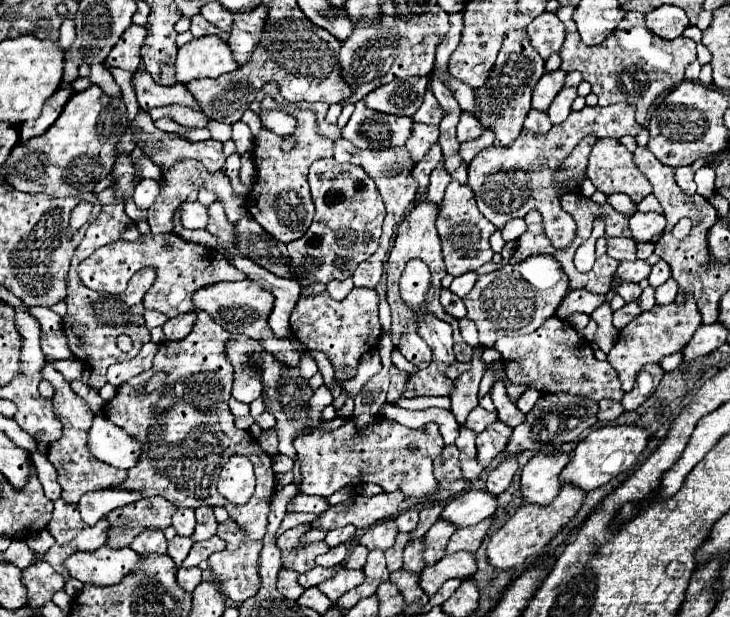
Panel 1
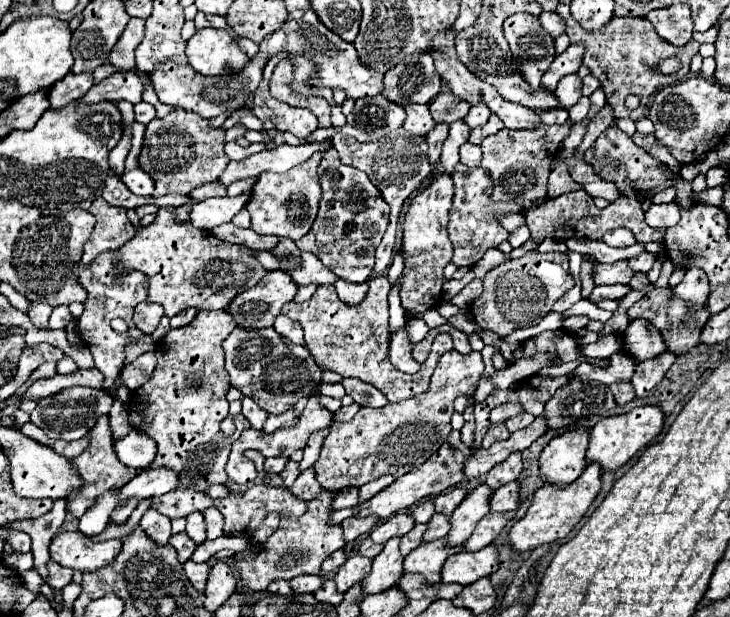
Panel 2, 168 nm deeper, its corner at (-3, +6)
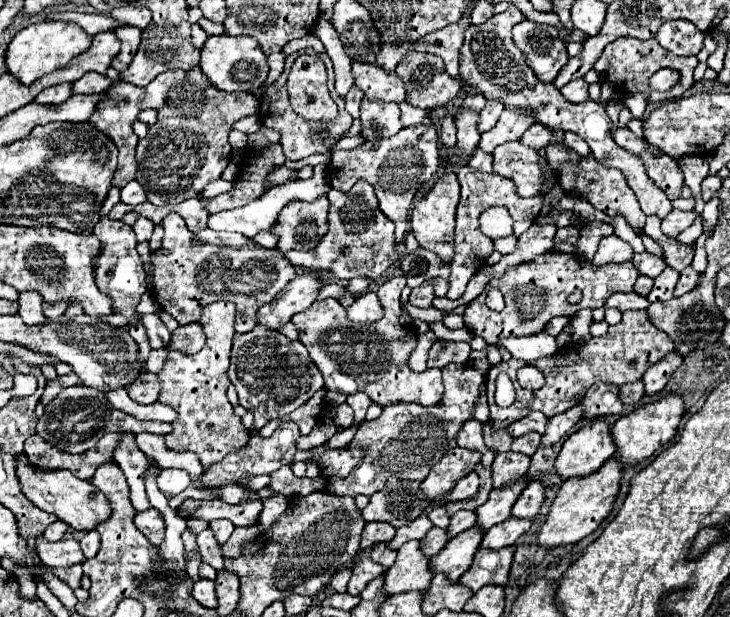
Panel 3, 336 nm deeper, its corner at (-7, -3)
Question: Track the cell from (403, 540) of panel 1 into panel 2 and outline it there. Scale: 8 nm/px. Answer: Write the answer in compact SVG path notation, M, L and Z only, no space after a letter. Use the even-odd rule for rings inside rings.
M415 524L415 528L401 538L401 554L403 556L407 556L411 550L415 550L421 544L421 536L425 530L427 530L425 524Z

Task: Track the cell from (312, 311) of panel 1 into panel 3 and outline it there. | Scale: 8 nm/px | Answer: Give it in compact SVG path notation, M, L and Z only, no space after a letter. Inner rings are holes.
M397 276L379 287L377 295L384 309L381 321L355 325L349 323L345 307L335 299L315 301L307 311L293 315L293 325L299 331L299 341L307 347L309 357L323 375L325 389L351 395L365 391L377 405L385 407L391 403L419 403L437 405L443 395L442 371L427 368L423 373L413 373L408 359L416 347L416 335L408 325L401 325L399 297L406 286L405 276Z

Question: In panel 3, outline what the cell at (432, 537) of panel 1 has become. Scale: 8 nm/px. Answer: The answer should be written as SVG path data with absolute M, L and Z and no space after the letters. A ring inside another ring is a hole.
M525 475L511 485L505 485L501 489L493 489L489 493L489 499L485 501L485 505L481 505L477 509L477 527L489 529L489 527L509 519L511 517L511 507L519 499L519 495L527 487L527 483L529 483L529 477Z

